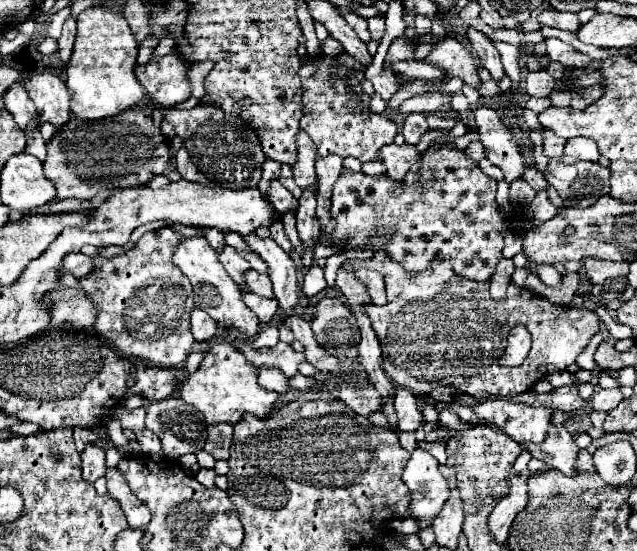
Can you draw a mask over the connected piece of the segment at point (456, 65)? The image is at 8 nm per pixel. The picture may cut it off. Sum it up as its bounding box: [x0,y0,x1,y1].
[421,37,481,89]

